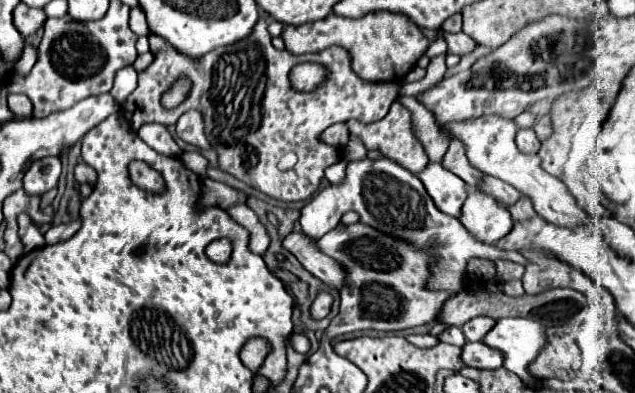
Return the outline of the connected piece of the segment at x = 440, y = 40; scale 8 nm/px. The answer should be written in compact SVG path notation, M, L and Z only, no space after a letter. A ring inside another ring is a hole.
M438 32L436 40L430 42L430 46L428 46L428 50L426 50L426 56L428 56L428 58L434 58L434 56L438 56L438 54L446 54L446 40L444 40L444 36L442 36L440 32Z

